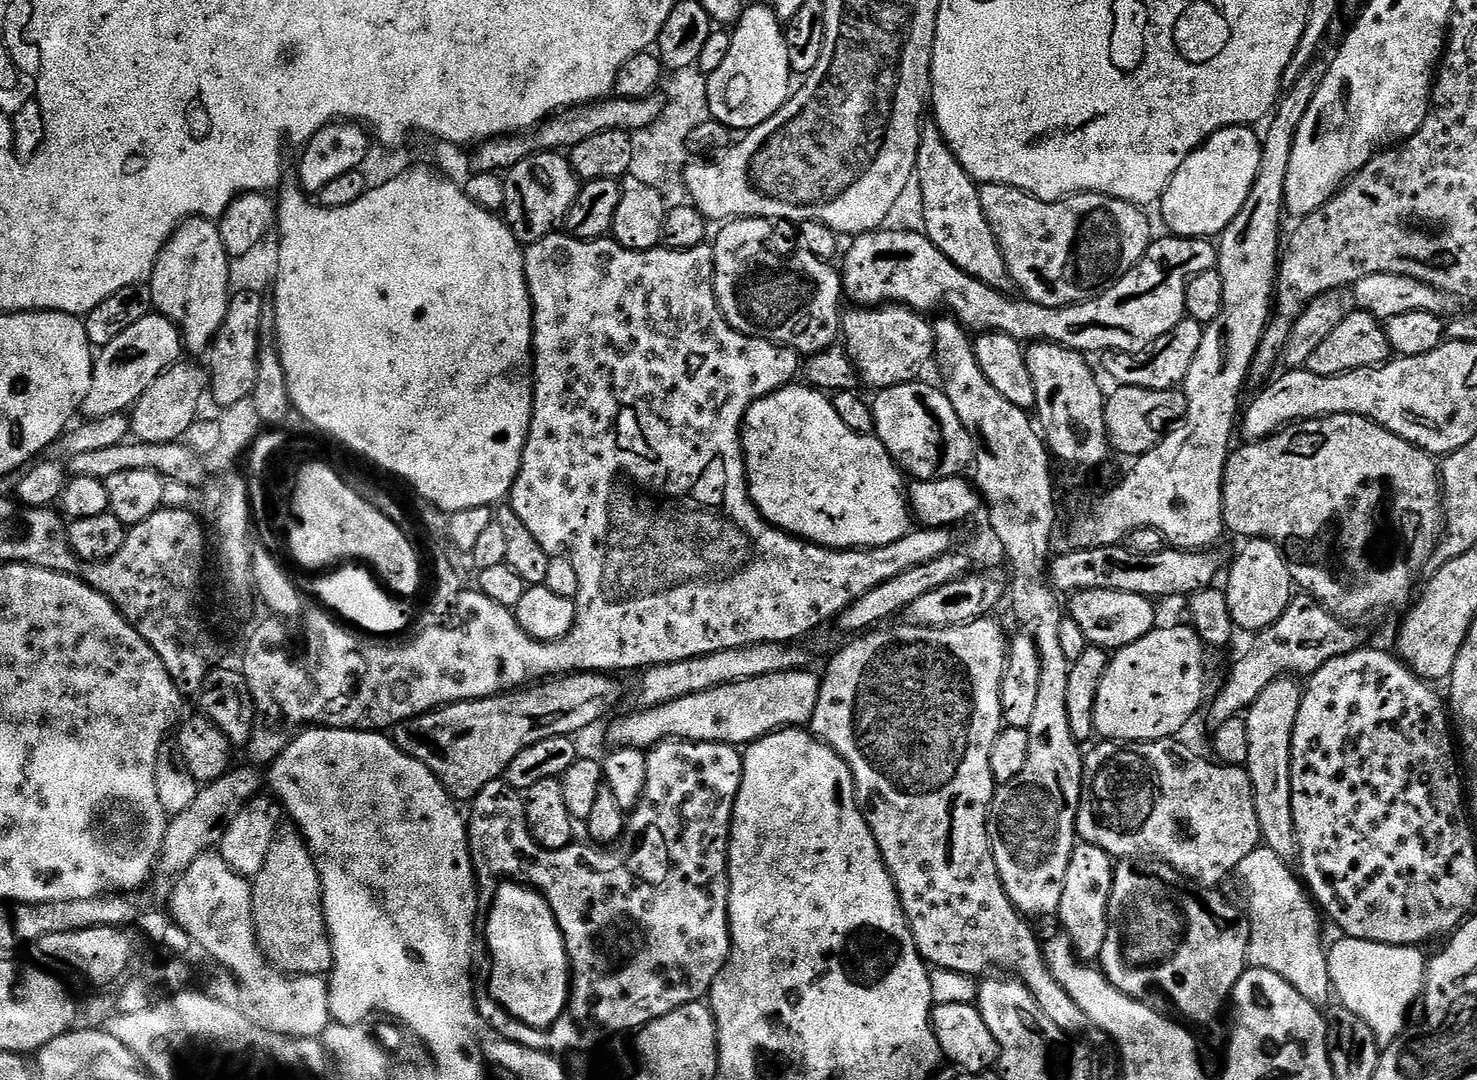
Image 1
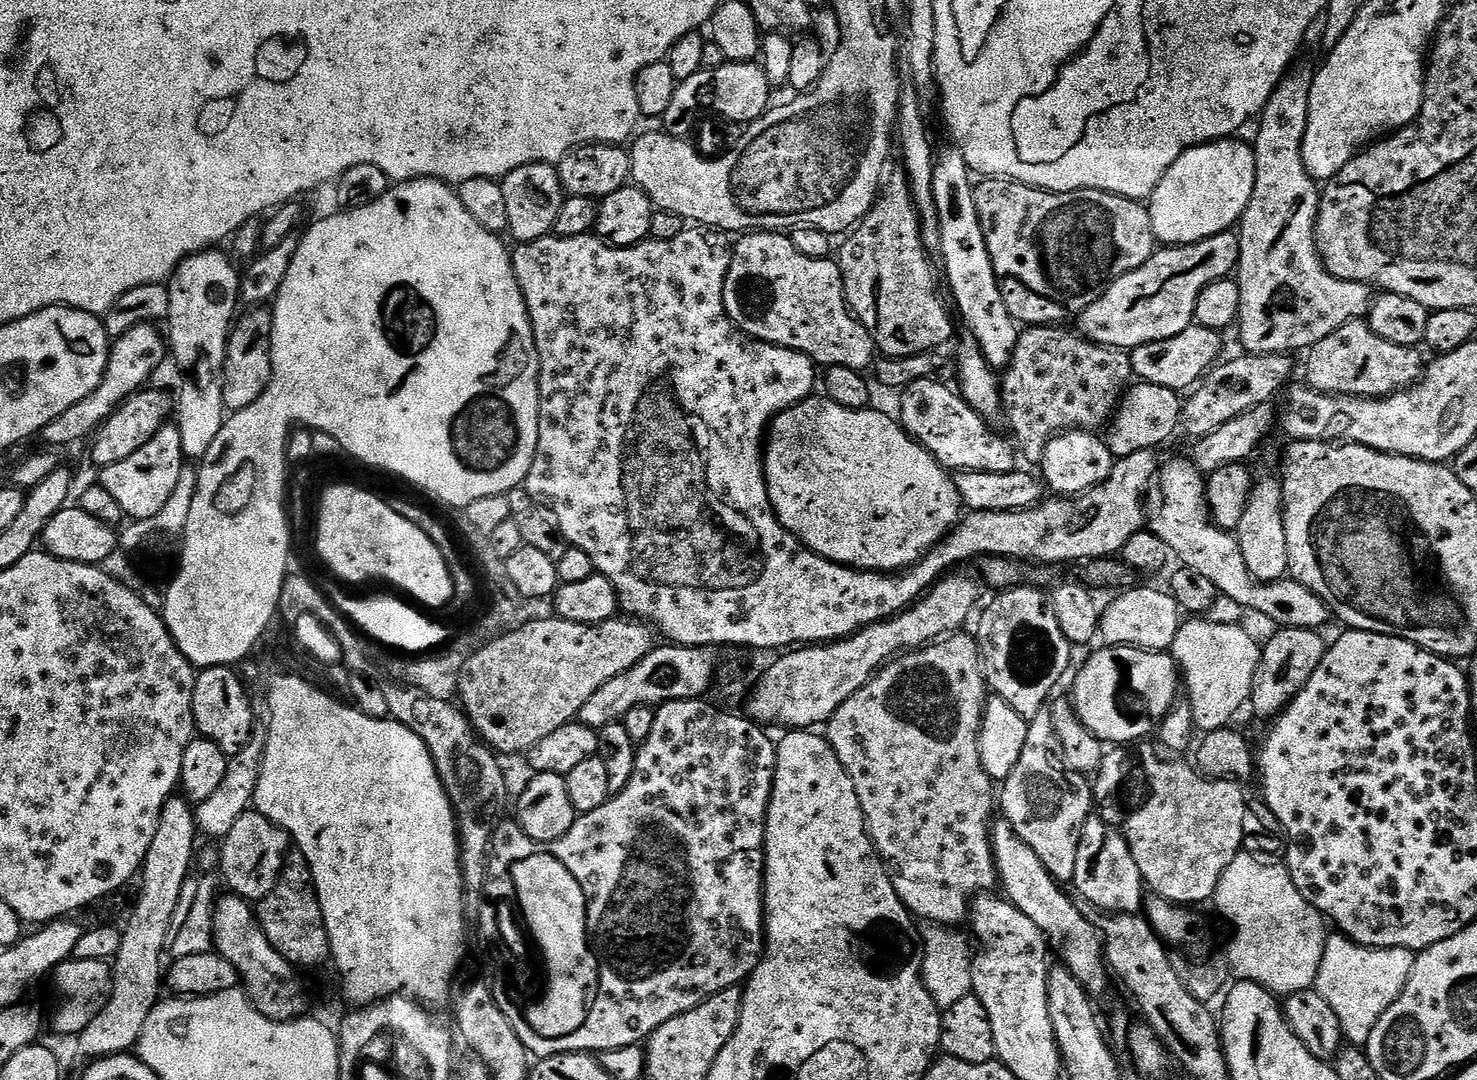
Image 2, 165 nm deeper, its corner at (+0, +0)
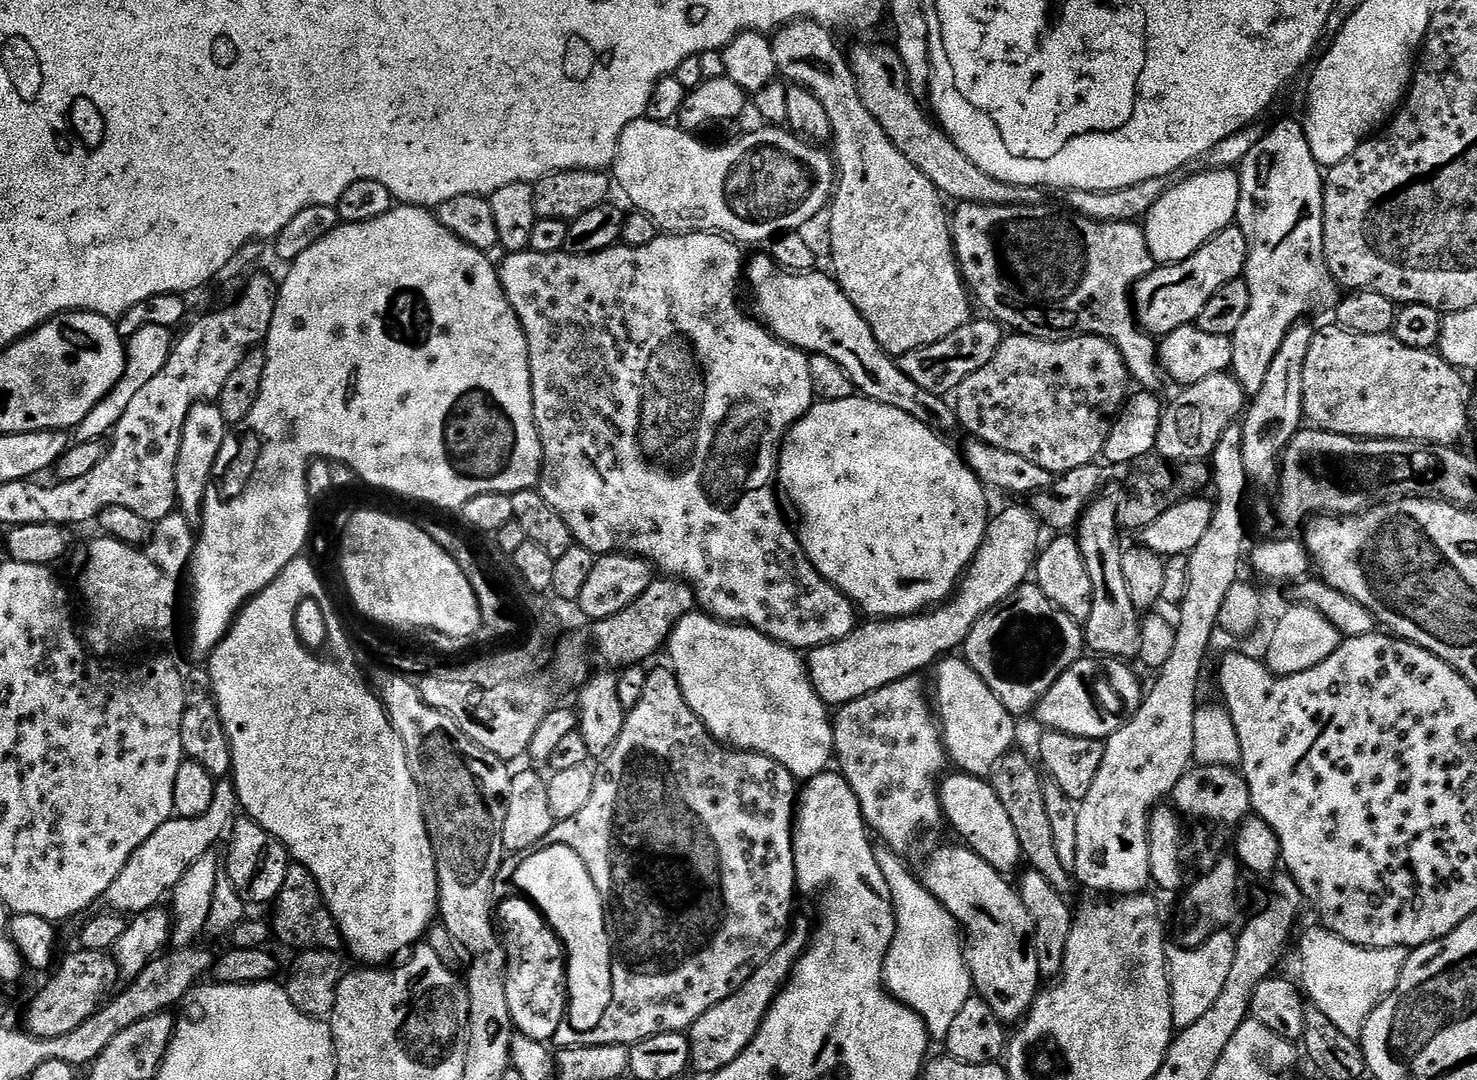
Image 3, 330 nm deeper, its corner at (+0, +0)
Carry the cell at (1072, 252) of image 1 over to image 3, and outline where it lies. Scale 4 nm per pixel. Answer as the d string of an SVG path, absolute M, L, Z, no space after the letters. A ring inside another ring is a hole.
M970 204L957 207L955 216L951 217L950 227L952 229L952 242L956 259L960 265L960 275L963 276L965 285L976 300L985 308L991 319L1007 326L1013 333L1021 336L1033 336L1039 340L1068 340L1072 336L1101 336L1106 338L1122 354L1122 358L1128 367L1129 377L1140 383L1139 387L1144 390L1159 389L1162 381L1162 369L1158 359L1158 344L1149 333L1145 332L1139 324L1134 322L1134 312L1130 307L1130 293L1135 289L1138 281L1143 276L1152 273L1154 261L1150 254L1150 246L1144 237L1143 227L1139 223L1123 220L1117 224L1110 222L1098 222L1085 216L1077 216L1071 211L1059 212L1053 206L1042 208L1031 208L1025 204L1011 204L1010 206L998 206L997 204Z

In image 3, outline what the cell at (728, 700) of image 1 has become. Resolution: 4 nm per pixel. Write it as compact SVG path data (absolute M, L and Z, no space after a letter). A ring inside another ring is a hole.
M1031 507L1002 509L989 519L978 554L964 571L956 591L943 604L913 616L876 618L864 622L868 624L861 623L846 638L811 649L806 656L808 675L824 703L849 704L874 690L882 690L882 686L923 673L923 668L931 669L941 658L955 653L968 641L978 618L1014 594L1033 575L1042 544L1040 532L1040 519Z

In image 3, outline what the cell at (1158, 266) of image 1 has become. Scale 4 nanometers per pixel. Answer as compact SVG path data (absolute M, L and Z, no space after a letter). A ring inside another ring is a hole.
M1238 227L1224 228L1210 242L1206 242L1190 258L1177 264L1153 267L1152 273L1143 276L1134 289L1134 320L1145 332L1163 338L1187 324L1195 324L1206 302L1218 286L1241 279L1247 261L1246 238Z

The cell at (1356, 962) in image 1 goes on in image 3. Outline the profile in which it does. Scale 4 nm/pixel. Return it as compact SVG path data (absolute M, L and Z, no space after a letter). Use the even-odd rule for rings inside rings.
M1323 926L1315 927L1306 929L1300 940L1303 991L1314 1007L1322 1010L1322 1014L1326 1014L1326 1018L1346 1034L1346 1038L1359 1041L1370 1014L1392 993L1394 986L1398 986L1409 949L1363 948L1346 942Z

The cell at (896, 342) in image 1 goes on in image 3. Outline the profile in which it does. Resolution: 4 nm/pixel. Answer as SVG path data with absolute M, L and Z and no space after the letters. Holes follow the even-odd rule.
M795 20L792 24L785 24L783 28L779 29L771 37L774 62L776 63L777 73L781 77L785 76L783 79L789 85L805 88L810 94L814 94L816 101L826 110L828 121L832 127L830 144L831 147L836 147L834 164L838 169L838 183L835 185L830 201L832 221L828 224L828 236L832 239L833 269L831 268L831 271L834 273L836 283L840 285L840 289L846 294L846 298L850 298L850 302L854 302L858 314L862 314L862 318L866 318L866 322L870 326L876 341L884 347L885 352L889 356L899 358L905 356L910 350L918 350L922 346L930 346L934 342L942 342L942 338L954 334L954 330L958 330L963 324L967 324L970 319L970 313L968 313L970 293L965 285L963 276L960 275L960 265L956 259L952 242L950 216L949 213L944 213L945 197L941 196L939 190L932 185L930 178L926 178L926 174L922 174L922 170L918 170L918 166L914 166L914 162L908 161L903 156L902 150L898 150L898 146L894 146L894 142L890 142L890 138L886 138L886 130L882 130L882 126L878 126L878 122L874 122L874 114L870 114L870 110L866 110L866 106L862 106L862 98L858 94L858 86L856 85L852 68L848 65L842 48L840 52L839 46L836 45L836 40L832 36L835 35L829 29L822 24L815 24L812 20Z

